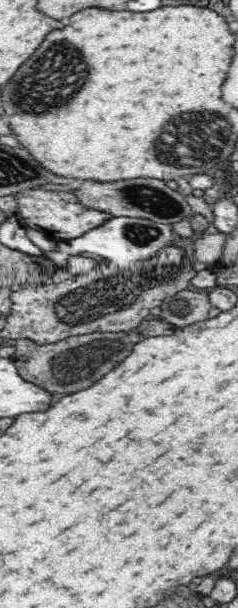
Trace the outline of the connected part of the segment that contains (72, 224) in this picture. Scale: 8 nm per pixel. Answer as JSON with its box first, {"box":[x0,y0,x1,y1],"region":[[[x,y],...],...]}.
{"box":[16,188,113,241],"region":[[[58,188],[56,191],[42,189],[26,189],[16,193],[18,204],[17,217],[27,228],[34,228],[45,232],[52,240],[64,241],[81,237],[88,230],[104,224],[113,216],[104,211],[85,207],[72,192]]]}

